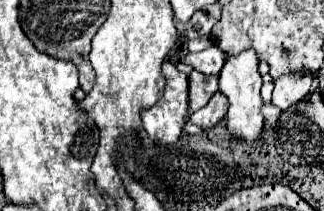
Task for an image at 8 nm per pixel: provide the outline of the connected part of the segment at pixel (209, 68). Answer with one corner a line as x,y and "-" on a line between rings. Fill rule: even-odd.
210,46
202,52
186,54
184,62
190,64
194,70
198,70
202,74
220,74
222,62
226,62
226,56
218,46

